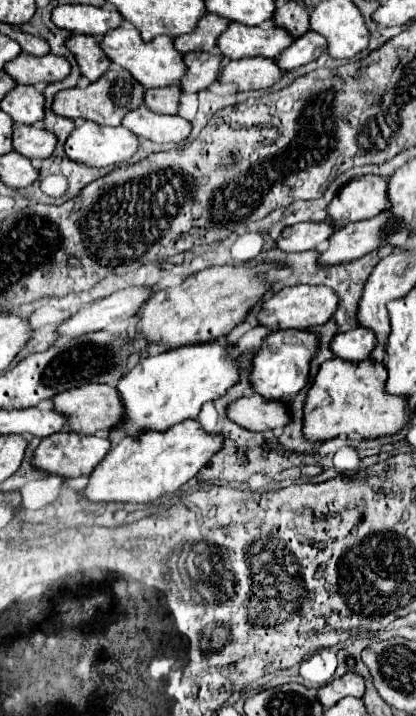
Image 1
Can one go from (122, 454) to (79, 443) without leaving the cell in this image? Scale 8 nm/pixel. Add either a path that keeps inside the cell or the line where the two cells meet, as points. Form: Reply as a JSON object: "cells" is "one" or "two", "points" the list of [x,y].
{"cells":"two","points":[[89,475],[96,469],[96,466],[100,462],[102,462],[102,460],[104,460],[104,458],[107,456],[107,453],[111,450],[113,444]]}

